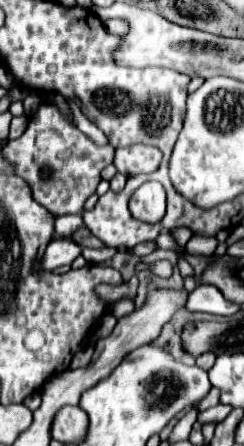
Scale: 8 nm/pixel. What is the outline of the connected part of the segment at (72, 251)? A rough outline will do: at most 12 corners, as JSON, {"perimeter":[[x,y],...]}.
{"perimeter":[[53,238],[41,258],[41,268],[53,272],[71,264],[81,246],[69,238]]}

